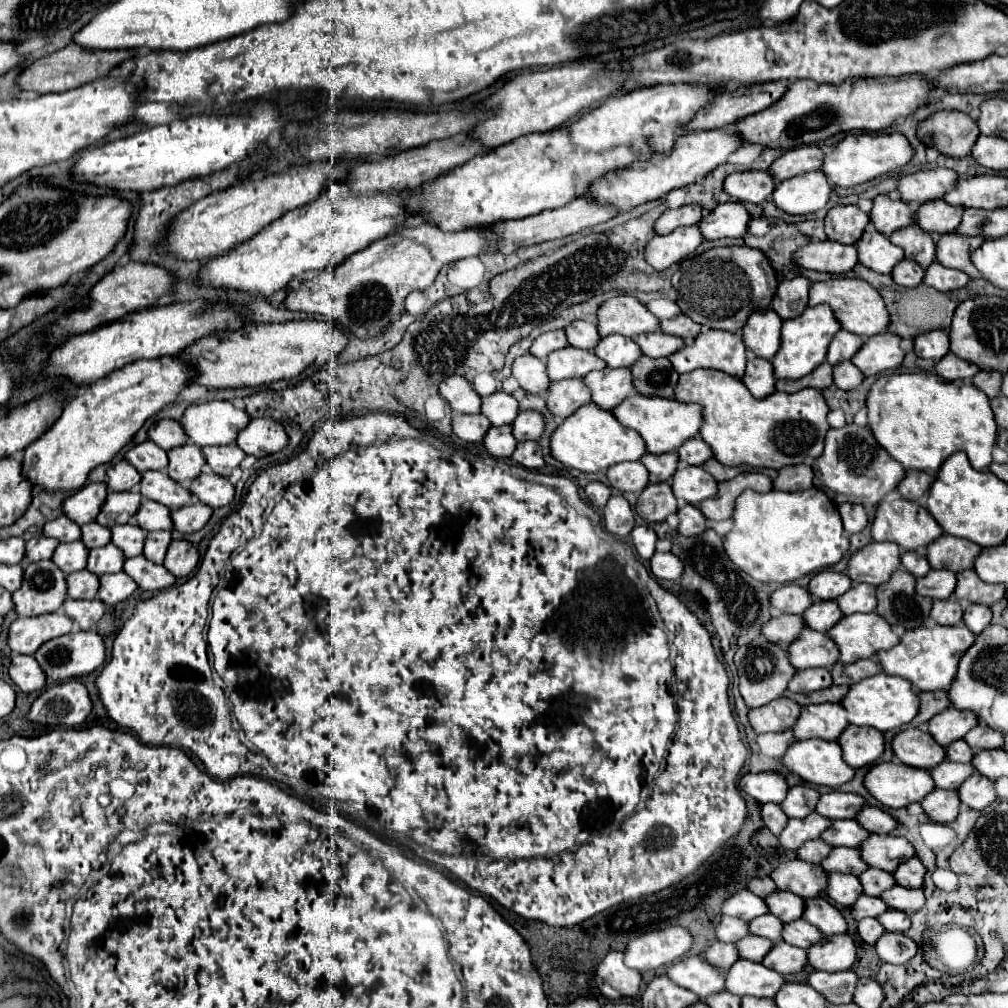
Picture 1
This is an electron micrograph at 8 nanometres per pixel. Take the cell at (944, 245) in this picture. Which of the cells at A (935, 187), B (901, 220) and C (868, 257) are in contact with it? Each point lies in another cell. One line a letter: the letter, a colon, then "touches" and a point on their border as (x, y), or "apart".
A: apart
B: apart
C: apart

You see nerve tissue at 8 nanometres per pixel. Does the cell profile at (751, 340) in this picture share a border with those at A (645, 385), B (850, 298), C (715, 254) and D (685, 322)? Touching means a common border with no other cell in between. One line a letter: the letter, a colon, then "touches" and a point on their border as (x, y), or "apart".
A: apart
B: apart
C: touches (752, 313)
D: apart

